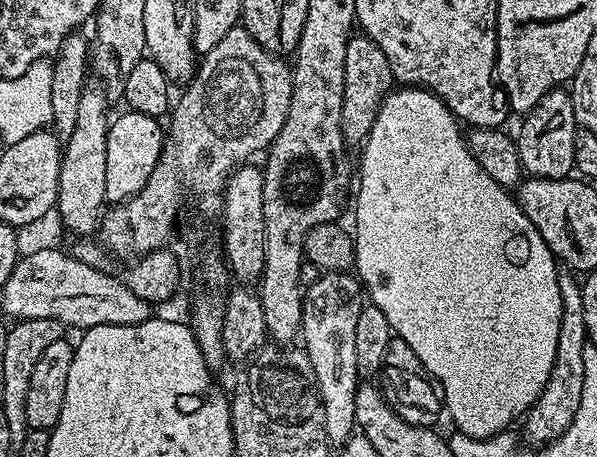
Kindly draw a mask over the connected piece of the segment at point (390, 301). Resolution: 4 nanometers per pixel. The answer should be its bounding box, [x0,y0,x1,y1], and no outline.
[355,86,563,439]

